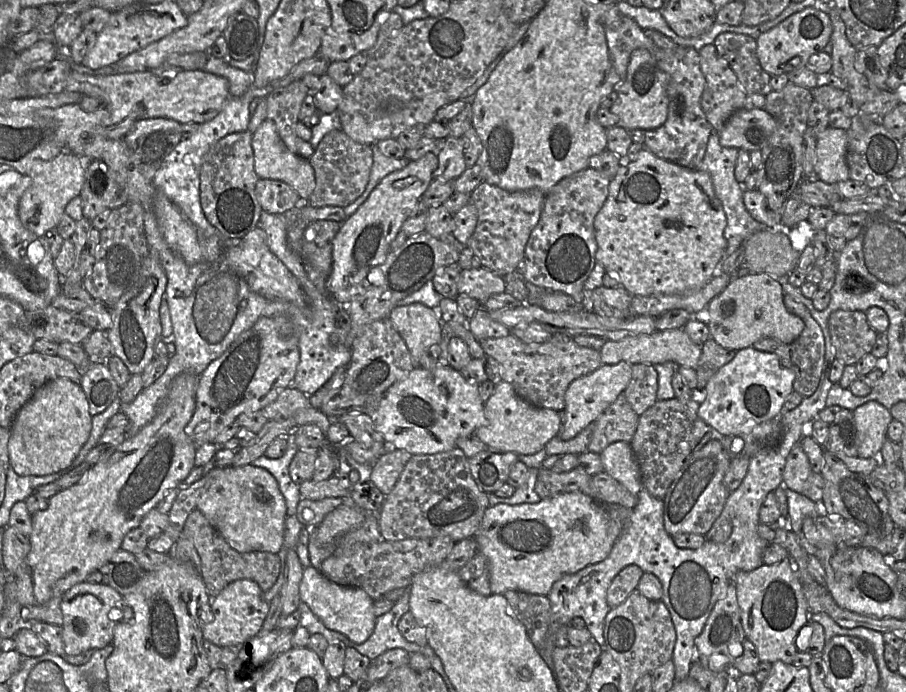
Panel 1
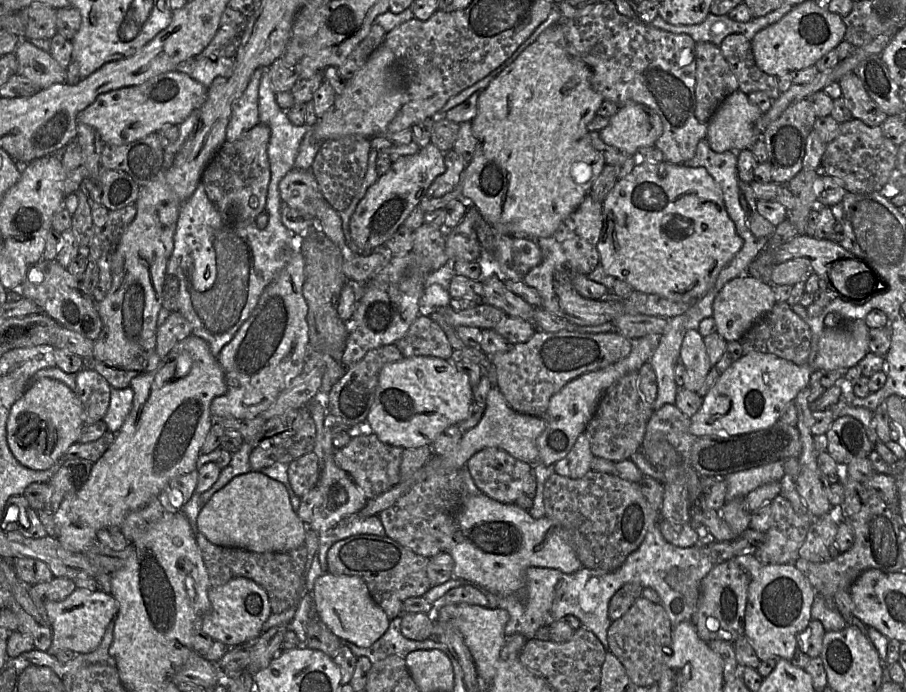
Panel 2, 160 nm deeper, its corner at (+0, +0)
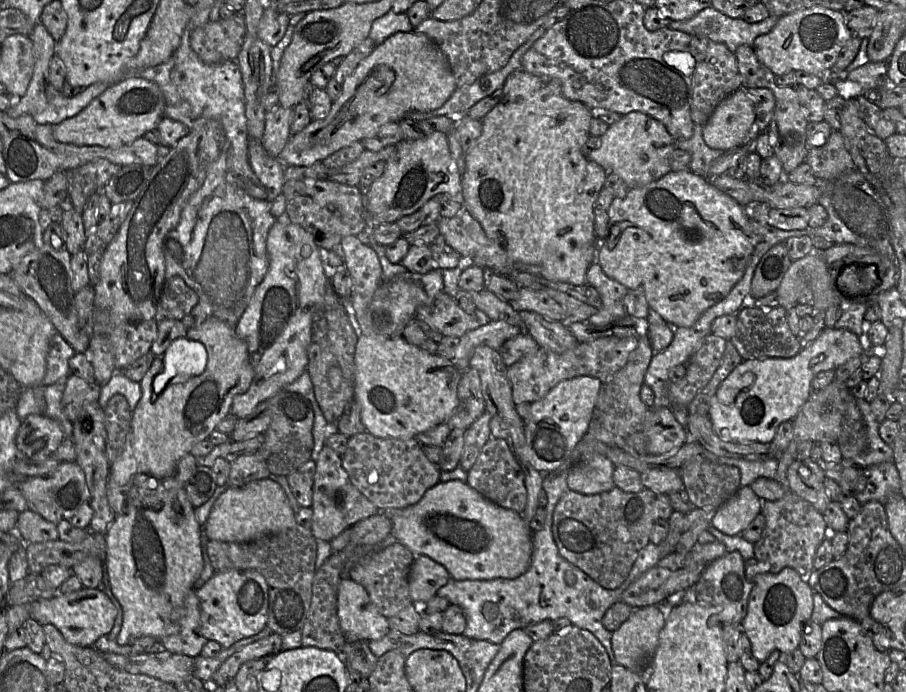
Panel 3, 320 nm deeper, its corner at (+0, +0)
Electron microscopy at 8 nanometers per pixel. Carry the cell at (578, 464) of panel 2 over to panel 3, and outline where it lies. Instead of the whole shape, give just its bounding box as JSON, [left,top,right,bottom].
[567,454,616,495]

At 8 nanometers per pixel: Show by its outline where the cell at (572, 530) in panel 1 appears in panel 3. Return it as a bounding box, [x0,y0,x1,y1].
[387,482,533,580]

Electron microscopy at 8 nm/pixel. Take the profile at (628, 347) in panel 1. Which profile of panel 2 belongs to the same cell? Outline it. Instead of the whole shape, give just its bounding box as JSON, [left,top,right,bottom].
[679,330,712,392]

